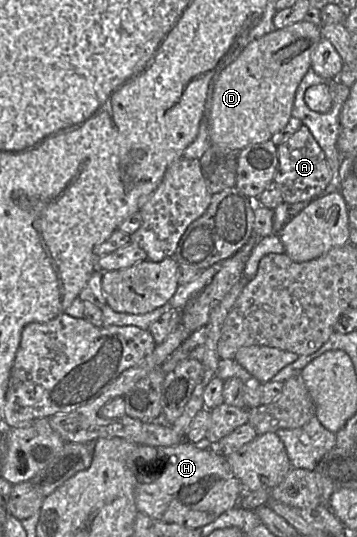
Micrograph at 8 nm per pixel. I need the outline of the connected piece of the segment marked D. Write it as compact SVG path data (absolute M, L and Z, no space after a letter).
M303 20L275 29L250 42L234 62L218 70L207 101L208 131L212 145L239 152L249 145L269 141L282 130L292 117L296 90L311 68L312 53L322 38L321 26Z

